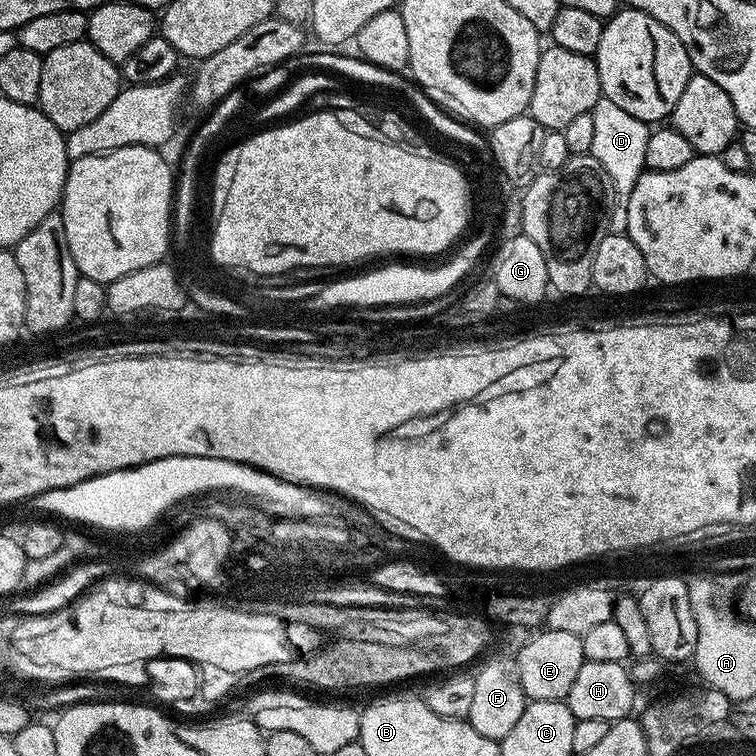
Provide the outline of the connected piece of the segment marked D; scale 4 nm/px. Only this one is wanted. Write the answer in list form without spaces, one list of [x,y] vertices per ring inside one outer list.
[[[601,98],[591,111],[594,118],[594,146],[591,155],[602,162],[602,170],[612,183],[612,216],[608,219],[608,230],[611,235],[622,236],[628,231],[626,210],[630,206],[630,194],[638,182],[641,172],[645,171],[646,142],[650,131],[643,120],[634,118],[634,114],[626,114],[622,106]]]

